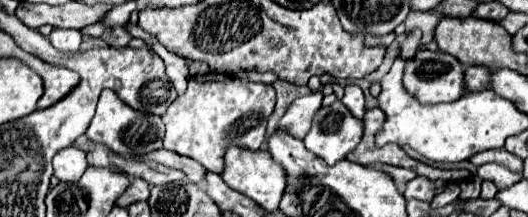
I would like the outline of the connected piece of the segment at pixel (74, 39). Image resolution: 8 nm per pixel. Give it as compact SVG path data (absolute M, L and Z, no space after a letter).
M53 29L49 35L55 49L65 53L79 53L81 33L77 29Z

